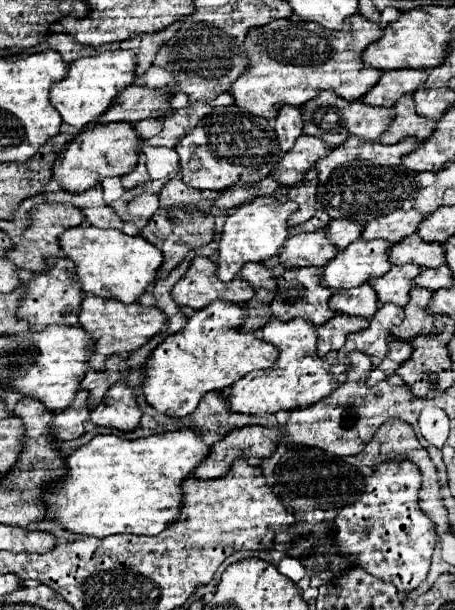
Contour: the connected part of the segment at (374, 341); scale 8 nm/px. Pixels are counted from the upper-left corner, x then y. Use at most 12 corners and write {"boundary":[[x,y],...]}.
{"boundary":[[384,304],[368,328],[348,338],[356,350],[382,358],[388,350],[390,326],[400,324],[404,310]]}

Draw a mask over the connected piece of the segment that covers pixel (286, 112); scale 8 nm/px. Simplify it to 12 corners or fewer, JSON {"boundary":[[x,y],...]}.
{"boundary":[[282,106],[274,126],[278,146],[288,152],[302,134],[300,110]]}

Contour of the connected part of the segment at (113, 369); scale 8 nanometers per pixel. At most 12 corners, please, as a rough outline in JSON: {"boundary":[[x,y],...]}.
{"boundary":[[122,356],[106,360],[106,370],[86,372],[80,388],[88,390],[90,408],[122,380]]}

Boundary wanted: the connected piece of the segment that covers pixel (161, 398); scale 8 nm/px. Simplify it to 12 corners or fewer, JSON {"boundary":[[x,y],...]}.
{"boundary":[[194,310],[140,368],[146,402],[188,416],[206,392],[272,368],[246,314]]}

